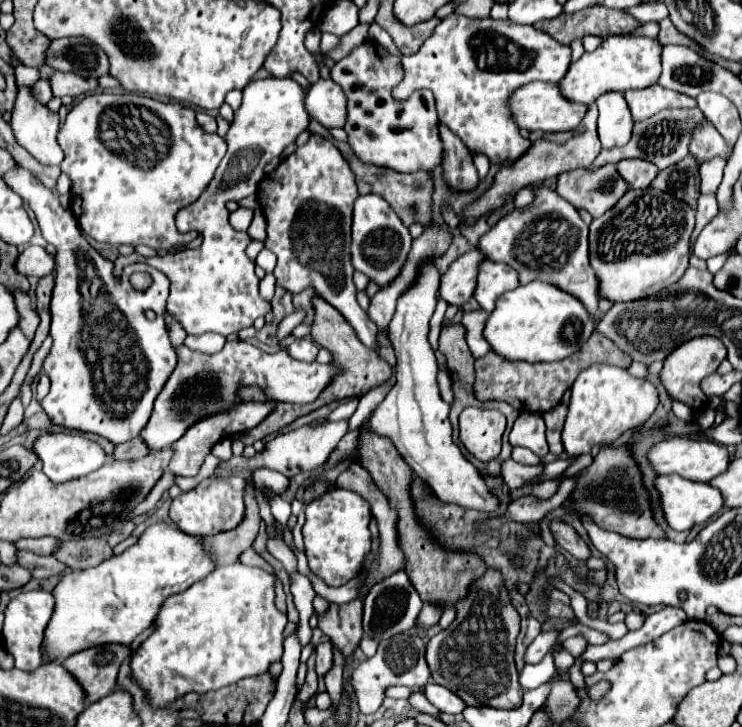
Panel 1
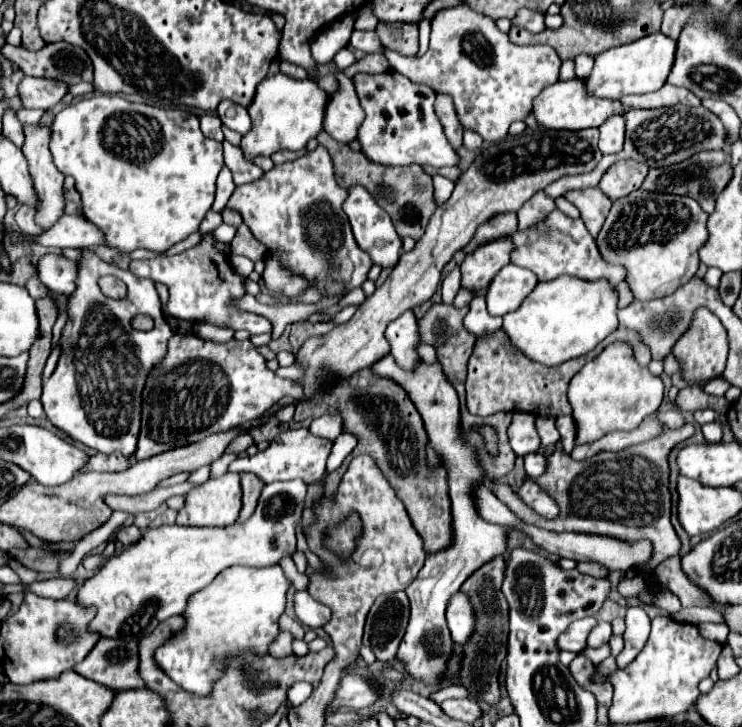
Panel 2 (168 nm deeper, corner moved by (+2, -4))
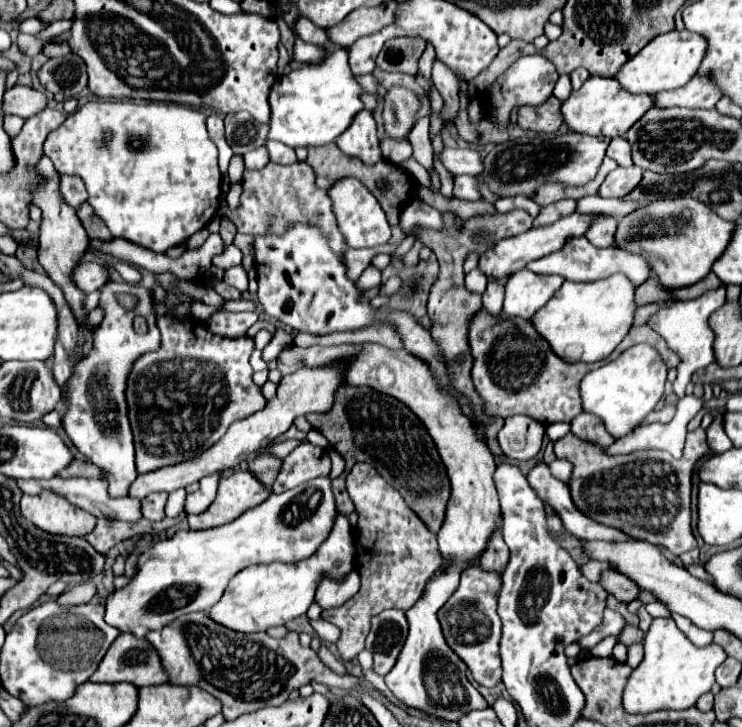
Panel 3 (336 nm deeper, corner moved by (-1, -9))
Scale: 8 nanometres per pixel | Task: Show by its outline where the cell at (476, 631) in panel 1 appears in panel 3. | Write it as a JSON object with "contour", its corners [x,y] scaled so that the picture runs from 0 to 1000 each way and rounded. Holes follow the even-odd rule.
{"contour":[[[667,730],[664,739],[662,739],[662,744],[659,744],[659,750],[656,750],[656,755],[648,763],[646,783],[675,788],[678,780],[683,777],[683,772],[686,772],[686,752],[681,750],[675,733]]]}

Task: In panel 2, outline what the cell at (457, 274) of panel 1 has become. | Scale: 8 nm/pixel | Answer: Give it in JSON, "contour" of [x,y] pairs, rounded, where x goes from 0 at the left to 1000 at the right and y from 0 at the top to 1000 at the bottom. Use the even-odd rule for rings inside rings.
{"contour":[[[687,325],[666,333],[655,333],[647,341],[642,341],[642,347],[628,352],[620,366],[623,393],[639,402],[655,399],[663,382],[674,374],[674,369],[687,363],[690,344],[693,344],[693,336]]]}

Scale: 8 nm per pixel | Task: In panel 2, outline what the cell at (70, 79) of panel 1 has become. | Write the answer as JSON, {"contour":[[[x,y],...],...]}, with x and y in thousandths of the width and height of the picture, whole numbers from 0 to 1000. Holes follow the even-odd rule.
{"contour":[[[32,105],[24,118],[30,149],[67,151],[86,135],[89,127],[92,118],[84,116],[81,110],[62,110],[62,107],[43,107],[43,105]]]}

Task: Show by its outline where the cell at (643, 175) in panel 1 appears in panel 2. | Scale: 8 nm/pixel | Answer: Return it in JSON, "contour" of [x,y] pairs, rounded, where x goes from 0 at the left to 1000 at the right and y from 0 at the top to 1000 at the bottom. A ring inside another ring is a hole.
{"contour":[[[836,220],[817,234],[806,259],[811,259],[811,264],[817,270],[822,270],[822,275],[827,278],[827,275],[841,272],[849,264],[860,261],[863,253],[868,250],[871,239],[873,239],[871,226],[854,223],[854,220]]]}

